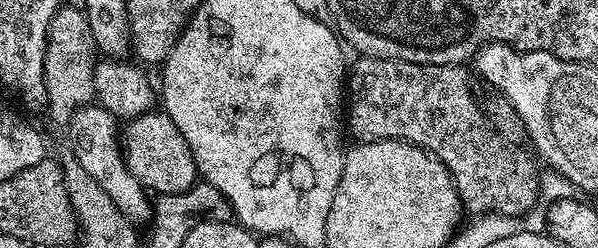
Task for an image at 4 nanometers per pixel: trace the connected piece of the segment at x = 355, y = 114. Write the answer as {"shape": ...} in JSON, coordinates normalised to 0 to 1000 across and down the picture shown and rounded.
{"shape":[[[620,230],[597,234],[597,254],[585,270],[585,298],[579,319],[579,512],[589,524],[590,565],[604,577],[624,577],[634,560],[669,560],[676,577],[689,577],[709,609],[721,609],[722,629],[744,673],[763,734],[763,774],[778,855],[791,851],[791,871],[804,871],[811,855],[829,855],[833,867],[871,875],[896,819],[896,782],[903,770],[903,706],[888,673],[891,629],[876,609],[855,609],[841,577],[838,532],[803,452],[796,399],[789,387],[789,335],[783,323],[783,270],[776,262],[706,262],[704,254],[672,254],[666,238],[625,238]]]}

